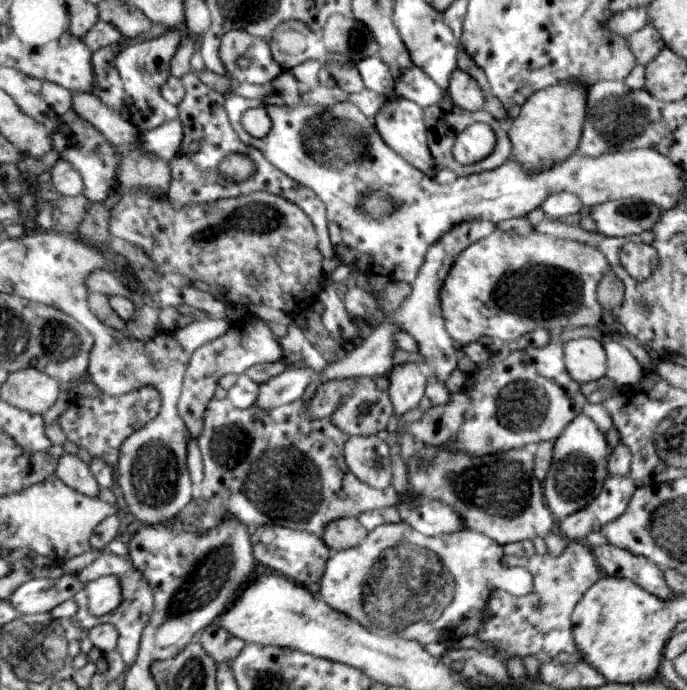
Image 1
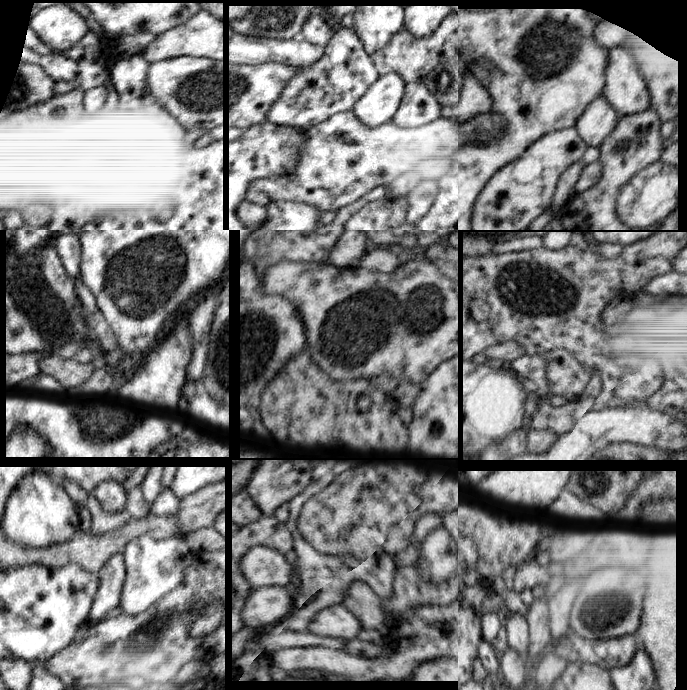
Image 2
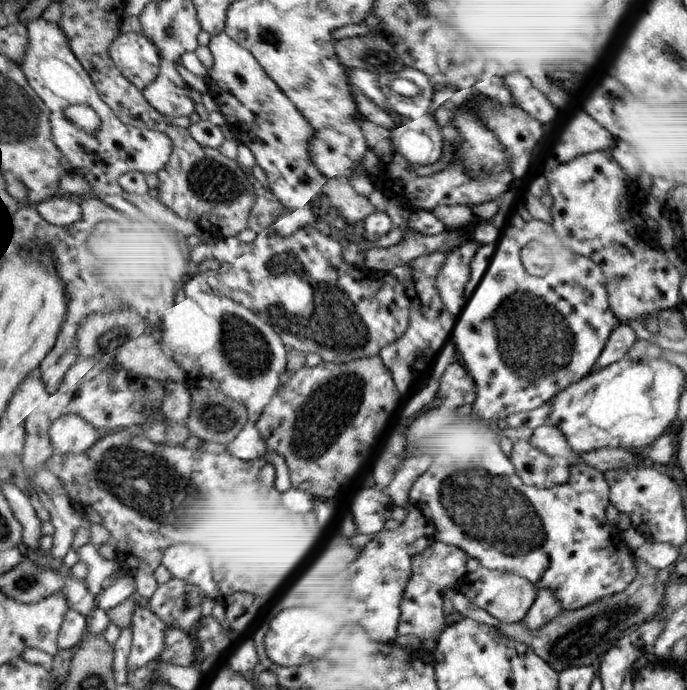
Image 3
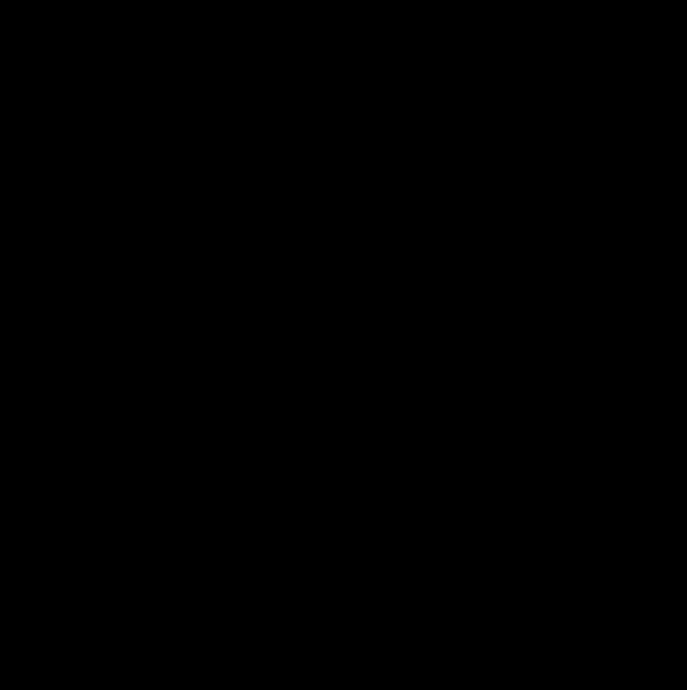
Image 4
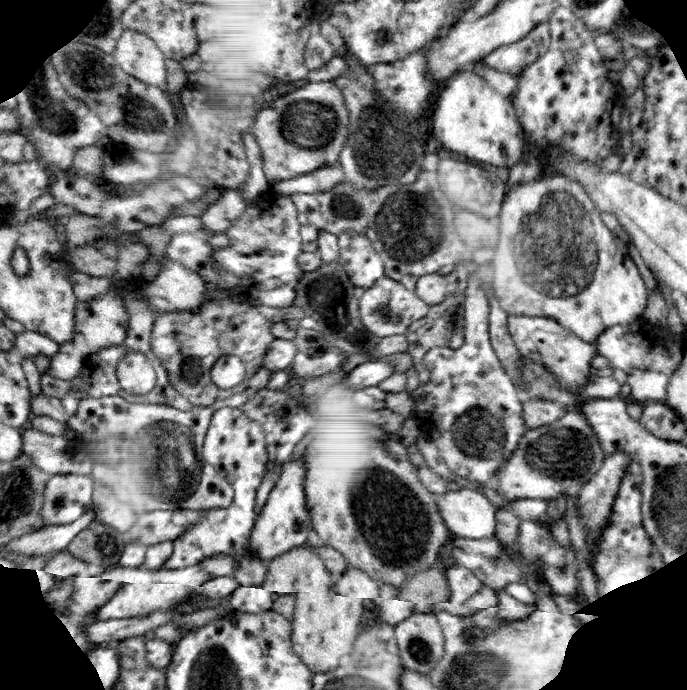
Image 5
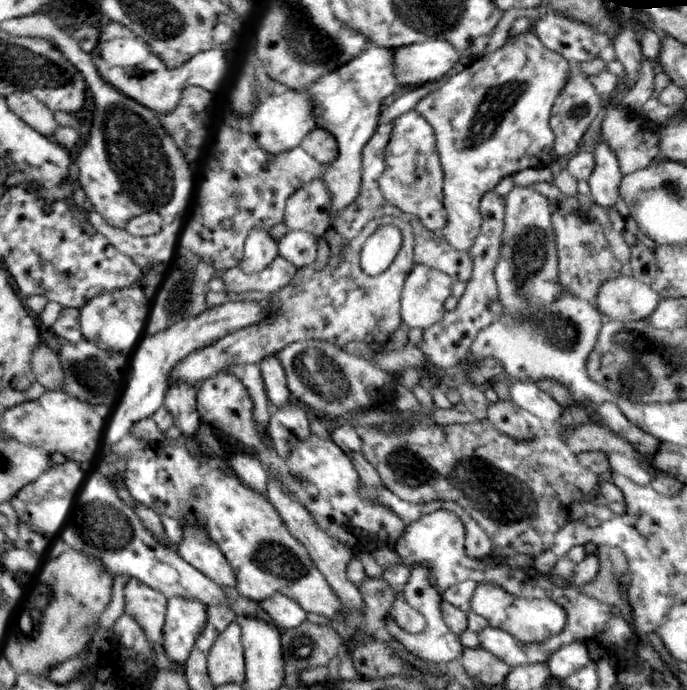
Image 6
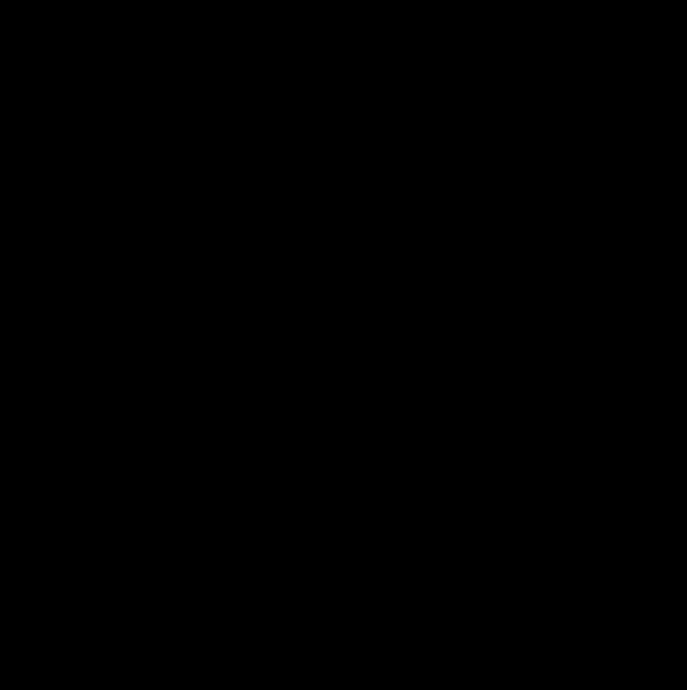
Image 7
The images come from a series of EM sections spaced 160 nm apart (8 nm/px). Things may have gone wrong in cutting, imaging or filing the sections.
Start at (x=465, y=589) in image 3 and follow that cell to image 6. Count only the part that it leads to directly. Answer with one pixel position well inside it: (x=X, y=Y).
(x=124, y=58)

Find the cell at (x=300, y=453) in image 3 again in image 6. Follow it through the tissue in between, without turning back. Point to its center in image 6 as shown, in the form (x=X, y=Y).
(x=345, y=304)

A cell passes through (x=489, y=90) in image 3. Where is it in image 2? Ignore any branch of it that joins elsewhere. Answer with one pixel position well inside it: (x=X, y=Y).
(x=203, y=36)

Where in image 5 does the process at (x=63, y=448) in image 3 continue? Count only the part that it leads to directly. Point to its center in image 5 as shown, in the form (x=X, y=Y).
(x=140, y=56)

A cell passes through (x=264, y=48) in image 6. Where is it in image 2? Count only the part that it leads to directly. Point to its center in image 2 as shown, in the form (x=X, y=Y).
(x=115, y=649)

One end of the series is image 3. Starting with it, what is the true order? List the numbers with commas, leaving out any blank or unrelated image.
3, 2, 6, 1, 5

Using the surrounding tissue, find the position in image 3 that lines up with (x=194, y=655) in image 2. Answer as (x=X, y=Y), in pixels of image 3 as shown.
(x=290, y=679)

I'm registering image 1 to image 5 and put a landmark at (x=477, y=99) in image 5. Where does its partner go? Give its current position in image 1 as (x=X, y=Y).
(x=241, y=615)

